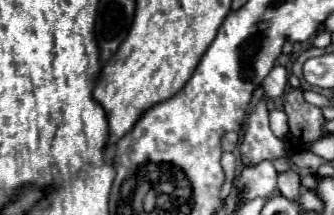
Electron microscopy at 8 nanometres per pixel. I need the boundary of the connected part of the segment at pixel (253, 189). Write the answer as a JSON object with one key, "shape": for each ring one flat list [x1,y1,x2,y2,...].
{"shape":[[271,161,253,167,243,167,237,177,237,187,245,199,267,197,276,191,278,173]]}

